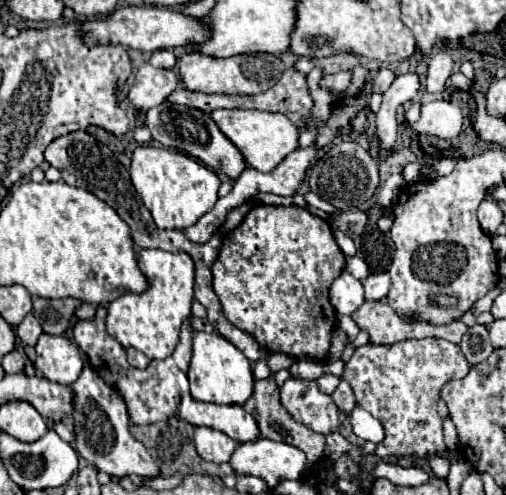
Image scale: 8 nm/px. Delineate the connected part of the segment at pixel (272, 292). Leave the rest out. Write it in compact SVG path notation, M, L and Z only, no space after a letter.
M254 206L244 222L224 238L218 260L212 266L212 286L226 318L270 352L322 360L330 348L330 334L336 328L336 312L328 300L328 288L342 268L344 254L336 246L328 222L298 206Z

